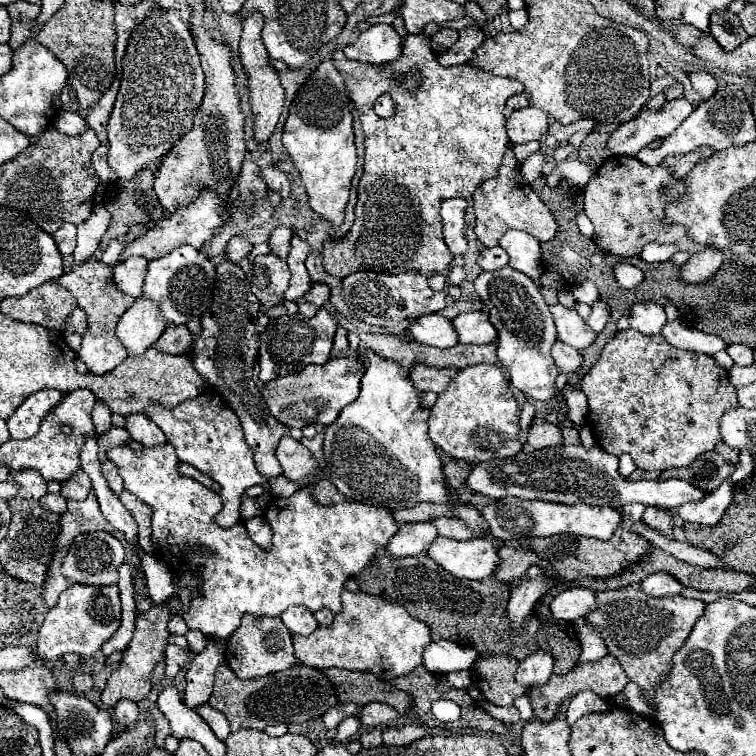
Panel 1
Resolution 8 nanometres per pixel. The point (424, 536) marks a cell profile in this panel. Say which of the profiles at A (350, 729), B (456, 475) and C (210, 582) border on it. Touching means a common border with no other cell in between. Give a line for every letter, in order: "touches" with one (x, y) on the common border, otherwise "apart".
A: apart
B: apart
C: touches (391, 536)

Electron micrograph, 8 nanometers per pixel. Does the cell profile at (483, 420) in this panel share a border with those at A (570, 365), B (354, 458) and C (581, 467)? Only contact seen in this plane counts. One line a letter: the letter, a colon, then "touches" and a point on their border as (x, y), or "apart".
A: apart
B: touches (428, 431)
C: touches (498, 457)

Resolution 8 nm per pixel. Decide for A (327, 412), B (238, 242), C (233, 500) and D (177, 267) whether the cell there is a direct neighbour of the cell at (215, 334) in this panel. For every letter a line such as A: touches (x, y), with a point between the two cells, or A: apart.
A: touches (271, 413)
B: touches (232, 261)
C: touches (241, 429)
D: touches (211, 301)

